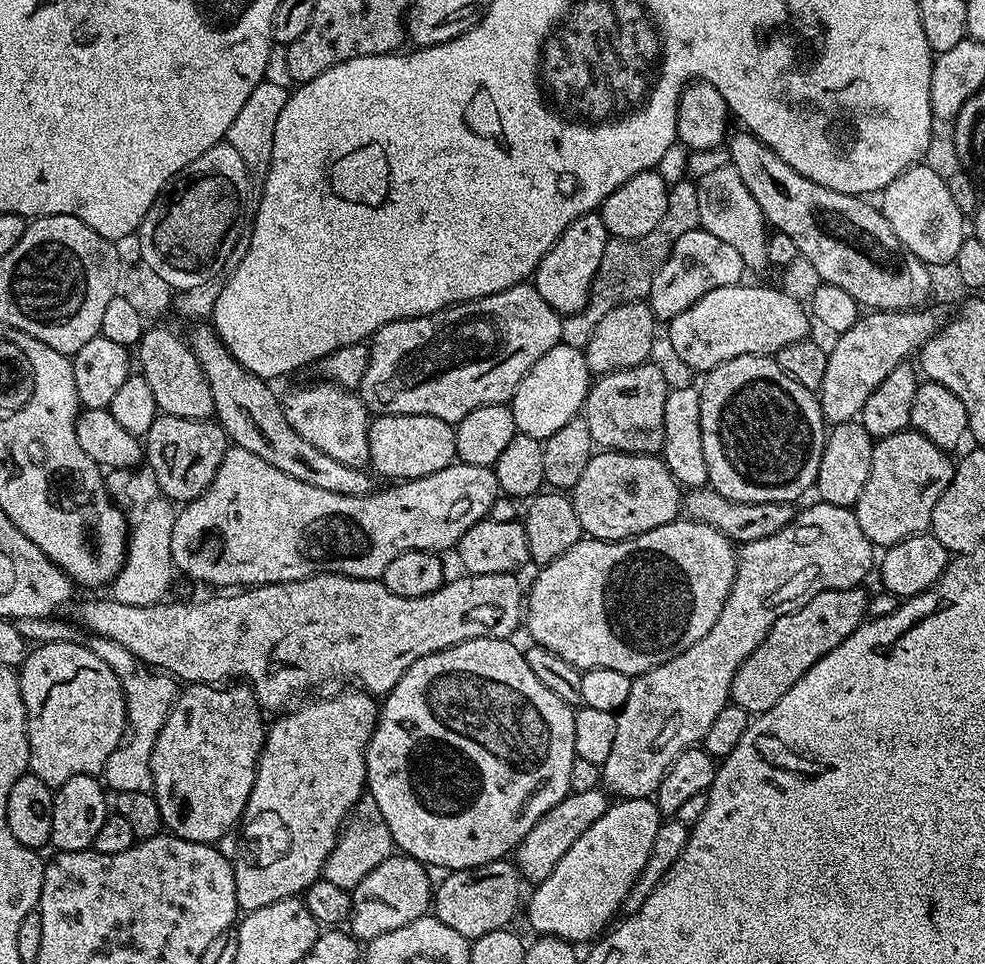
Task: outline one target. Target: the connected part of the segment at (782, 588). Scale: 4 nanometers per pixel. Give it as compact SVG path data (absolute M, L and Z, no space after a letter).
M815 502L809 508L801 507L796 519L787 524L778 534L770 534L770 538L758 538L758 542L741 544L736 557L736 577L734 586L726 598L726 606L722 606L722 614L718 614L718 622L710 626L710 634L706 638L698 638L690 650L682 650L670 662L662 662L662 666L654 666L654 670L643 672L635 677L630 686L630 698L616 713L618 730L614 737L614 747L602 766L602 784L613 797L625 800L647 800L655 797L658 786L666 774L666 770L682 754L682 750L697 747L703 741L706 730L718 718L719 712L730 702L734 674L738 674L738 666L766 638L770 626L778 618L798 610L810 598L828 588L854 588L863 585L868 571L873 571L874 546L862 534L862 526L858 526L858 518L852 508L843 508L823 502Z

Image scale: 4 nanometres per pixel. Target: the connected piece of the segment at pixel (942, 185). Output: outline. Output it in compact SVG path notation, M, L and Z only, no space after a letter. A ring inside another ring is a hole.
M917 162L898 174L894 182L884 187L878 207L886 222L890 222L890 230L898 234L898 242L902 242L902 246L909 248L919 260L929 266L951 265L955 261L958 246L962 246L966 238L966 215L954 203L945 177L939 176L928 162Z

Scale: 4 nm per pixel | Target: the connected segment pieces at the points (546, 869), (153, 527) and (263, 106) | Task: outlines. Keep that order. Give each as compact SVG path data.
M600 788L586 790L582 794L569 791L568 796L558 802L558 806L534 822L534 830L530 830L530 834L526 834L524 841L514 849L514 863L519 868L521 877L527 883L529 880L529 885L532 886L550 878L550 870L558 866L562 854L566 854L566 850L570 850L570 846L574 846L574 842L578 842L578 838L582 838L582 834L586 834L586 830L590 830L590 826L594 826L602 814L606 814L609 803L609 793Z
M165 496L150 499L135 516L129 535L128 553L122 570L110 585L110 596L128 606L146 606L161 603L167 596L174 565L170 554L171 535L174 532L177 507Z
M262 82L254 86L250 98L238 110L238 115L230 122L226 142L238 150L242 157L242 163L246 166L248 181L246 182L246 210L244 211L245 221L251 222L256 219L256 211L262 202L262 194L266 186L266 174L270 166L270 158L274 150L274 125L278 122L278 114L286 106L290 92L280 84L268 84Z

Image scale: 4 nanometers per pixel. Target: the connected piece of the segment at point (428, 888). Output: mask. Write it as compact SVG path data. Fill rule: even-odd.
M393 854L387 856L356 888L351 889L352 914L350 932L356 940L367 942L378 938L378 934L387 934L414 922L429 911L434 900L434 880L428 877L429 869L412 856Z

